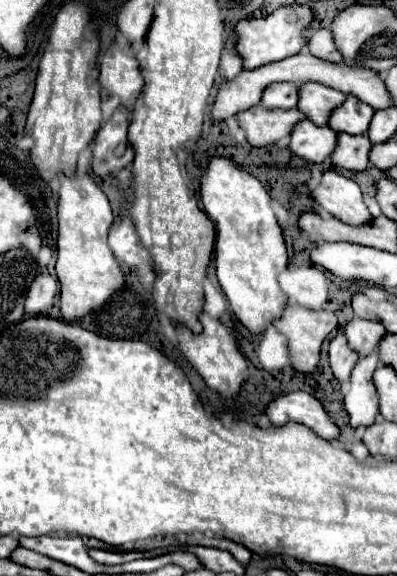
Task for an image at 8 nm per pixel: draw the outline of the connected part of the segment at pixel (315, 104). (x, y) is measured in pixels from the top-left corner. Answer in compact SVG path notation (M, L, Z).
M305 82L299 84L297 110L303 112L305 118L309 118L313 124L323 126L327 124L327 114L331 114L331 108L335 108L335 104L341 104L341 100L343 92L319 82Z

